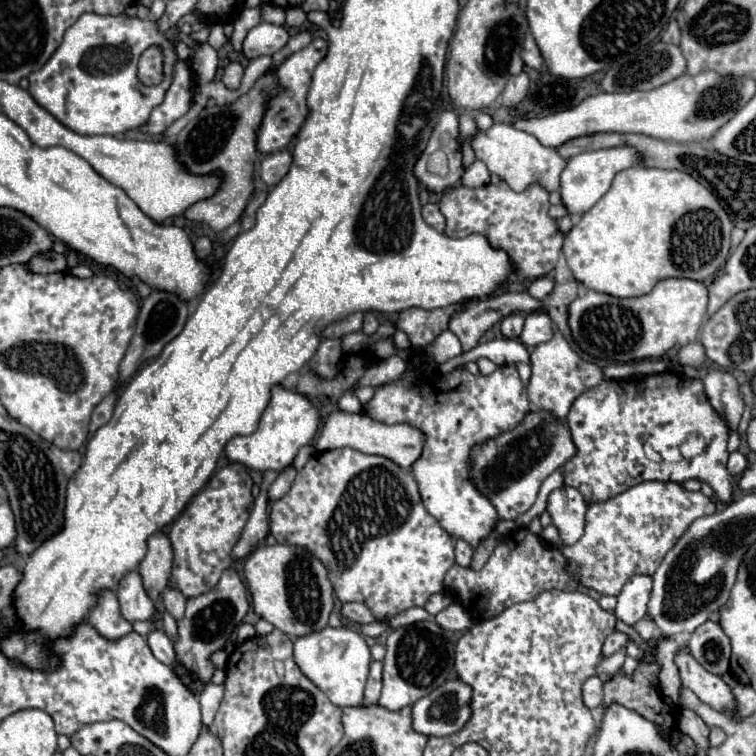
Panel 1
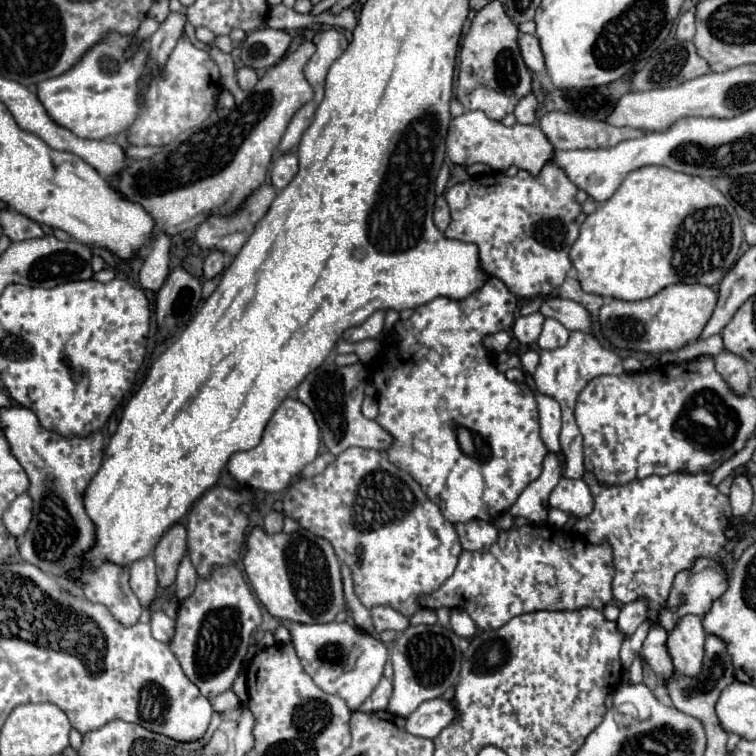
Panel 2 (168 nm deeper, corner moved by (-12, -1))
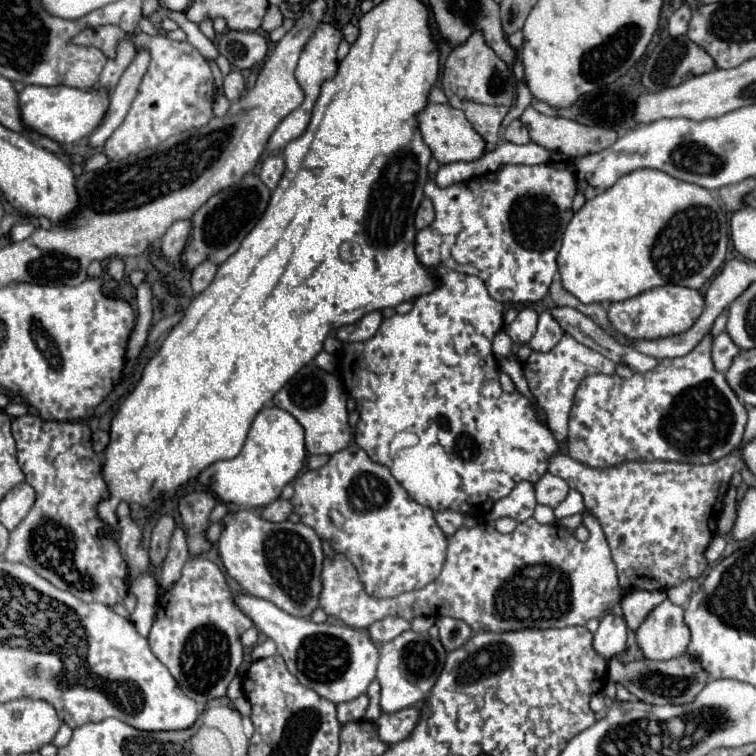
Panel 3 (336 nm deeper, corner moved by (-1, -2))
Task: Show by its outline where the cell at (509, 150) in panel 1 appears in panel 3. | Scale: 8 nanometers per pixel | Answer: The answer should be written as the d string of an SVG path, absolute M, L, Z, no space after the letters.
M427 104L427 108L417 118L419 118L419 130L423 134L423 140L431 148L431 152L439 164L473 162L485 154L487 144L485 144L483 136L471 126L465 112L461 112L449 104Z

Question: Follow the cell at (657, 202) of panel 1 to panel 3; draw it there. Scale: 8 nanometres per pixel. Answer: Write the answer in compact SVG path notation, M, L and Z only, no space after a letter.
M639 168L621 176L615 186L599 192L593 200L587 200L583 208L573 214L563 234L557 266L565 290L577 296L583 304L629 300L663 284L679 284L699 290L725 260L729 242L727 230L727 216L709 190L677 180L661 170Z

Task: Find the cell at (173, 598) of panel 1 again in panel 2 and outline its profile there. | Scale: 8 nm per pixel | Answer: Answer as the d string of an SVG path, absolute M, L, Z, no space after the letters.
M184 555L182 563L180 563L180 567L178 567L176 583L174 583L174 589L176 589L176 595L178 595L178 599L180 599L180 601L182 601L182 599L186 599L186 597L194 591L194 587L196 587L196 579L198 579L196 569L192 567L190 557L188 557L188 555Z

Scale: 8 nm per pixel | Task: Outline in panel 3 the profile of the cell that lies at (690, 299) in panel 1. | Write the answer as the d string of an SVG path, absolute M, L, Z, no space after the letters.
M667 284L643 292L635 298L613 302L607 314L613 330L625 334L629 340L659 340L689 330L701 316L701 310L703 310L703 296L699 290Z

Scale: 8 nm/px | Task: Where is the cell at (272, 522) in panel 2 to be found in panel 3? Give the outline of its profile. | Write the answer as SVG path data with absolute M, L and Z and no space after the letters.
M275 500L275 502L271 502L269 506L265 506L265 510L263 510L263 514L261 514L261 518L263 520L267 520L267 522L285 522L287 520L287 516L293 512L293 506L291 506L291 502L289 500Z

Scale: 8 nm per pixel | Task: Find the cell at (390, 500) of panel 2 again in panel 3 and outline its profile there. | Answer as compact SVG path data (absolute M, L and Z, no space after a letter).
M355 442L349 448L335 452L323 468L307 470L297 476L293 488L295 494L291 502L295 504L301 522L311 526L321 540L327 540L337 554L345 554L351 560L369 596L393 598L409 590L419 590L439 576L447 554L447 536L437 526L435 512L417 504L391 476L389 468L369 460L367 452Z

